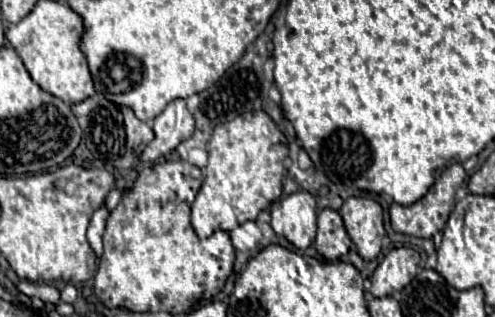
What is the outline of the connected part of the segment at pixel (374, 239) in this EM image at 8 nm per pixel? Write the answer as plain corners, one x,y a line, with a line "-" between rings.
347,198
339,208
345,230
355,242
357,252
363,260
373,260
381,252
381,240
385,236
383,228
383,208
371,198

